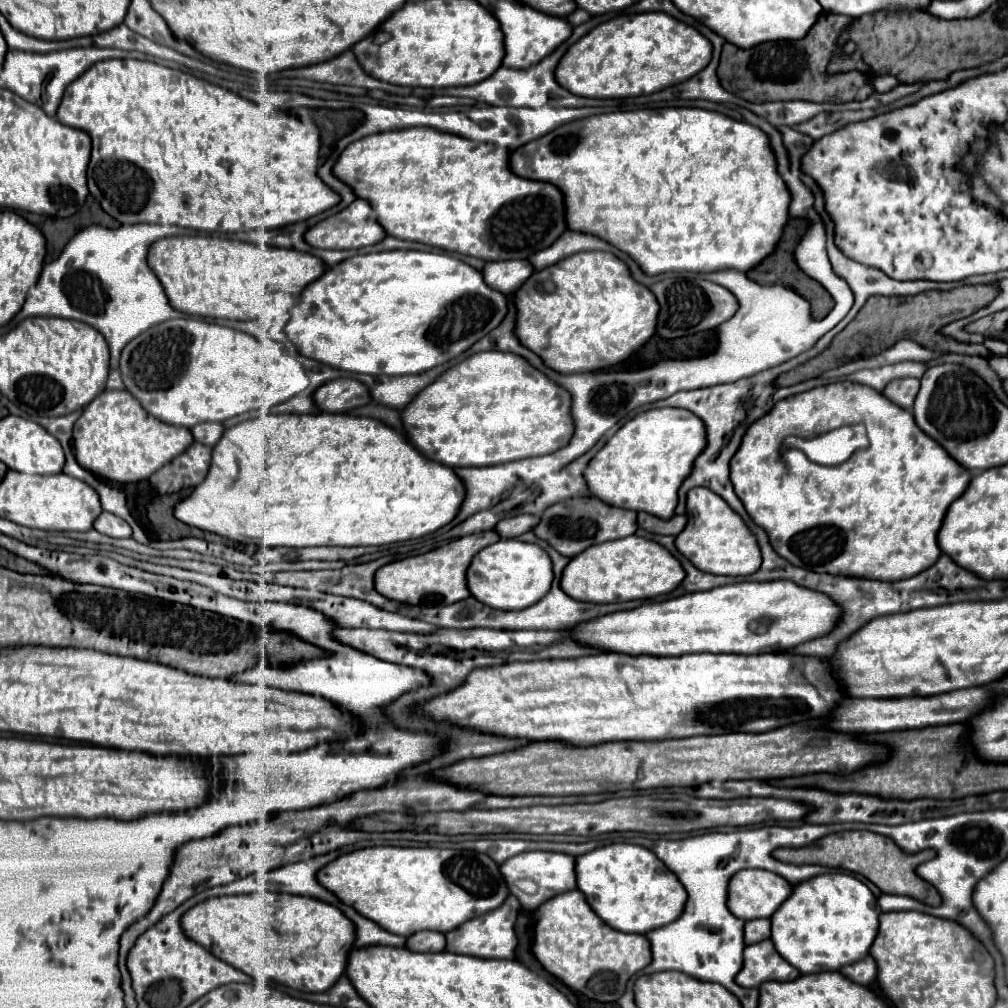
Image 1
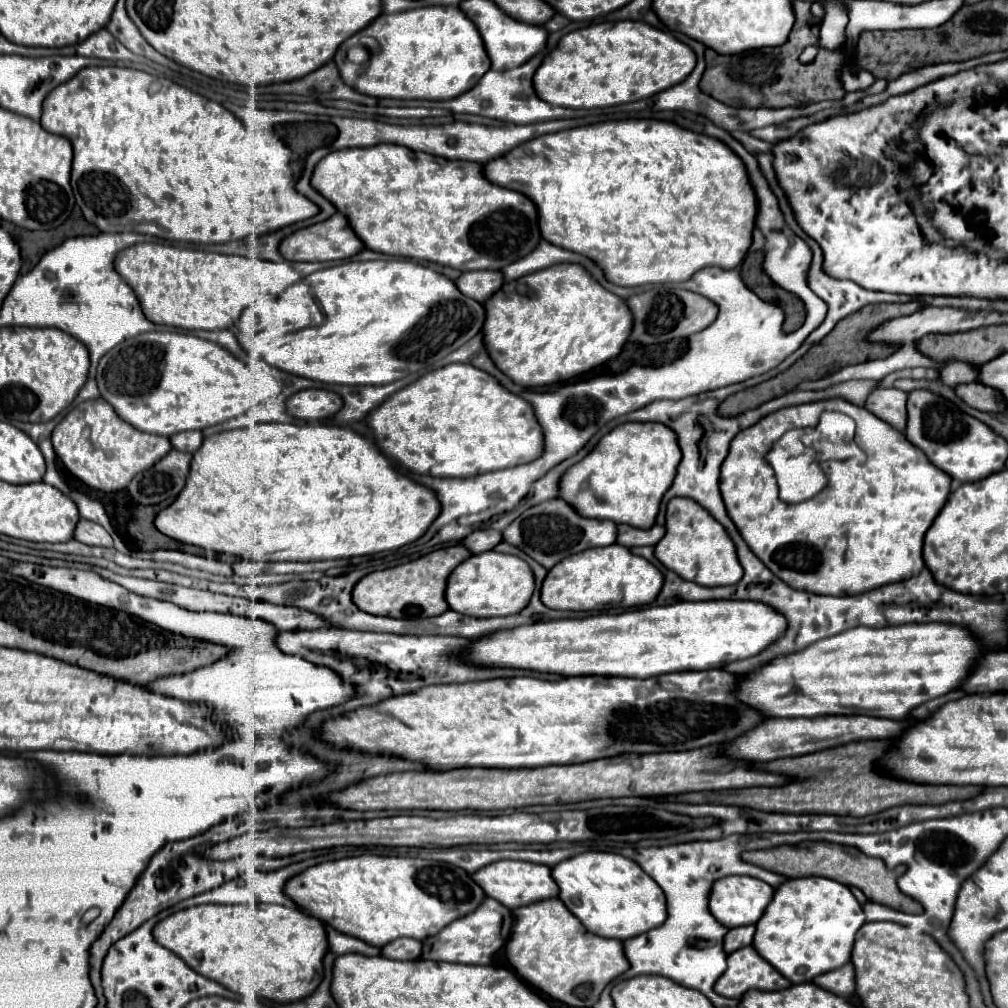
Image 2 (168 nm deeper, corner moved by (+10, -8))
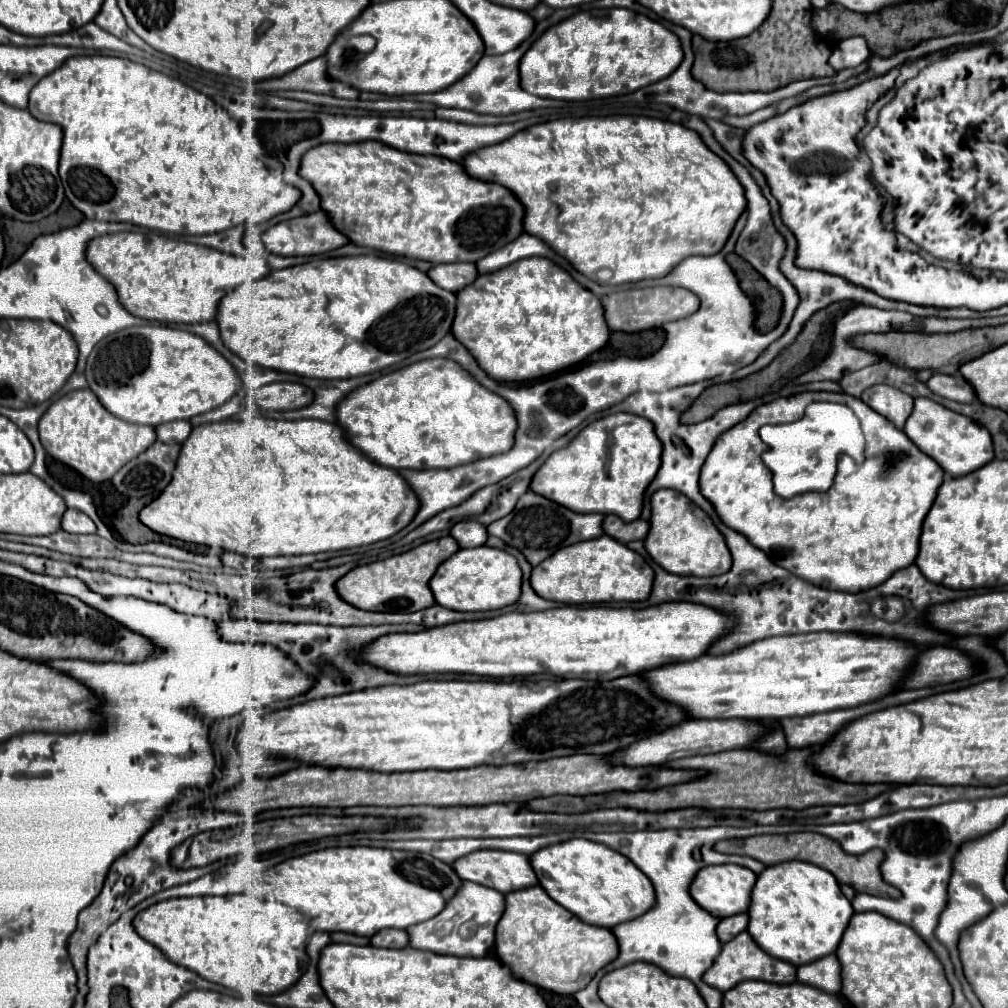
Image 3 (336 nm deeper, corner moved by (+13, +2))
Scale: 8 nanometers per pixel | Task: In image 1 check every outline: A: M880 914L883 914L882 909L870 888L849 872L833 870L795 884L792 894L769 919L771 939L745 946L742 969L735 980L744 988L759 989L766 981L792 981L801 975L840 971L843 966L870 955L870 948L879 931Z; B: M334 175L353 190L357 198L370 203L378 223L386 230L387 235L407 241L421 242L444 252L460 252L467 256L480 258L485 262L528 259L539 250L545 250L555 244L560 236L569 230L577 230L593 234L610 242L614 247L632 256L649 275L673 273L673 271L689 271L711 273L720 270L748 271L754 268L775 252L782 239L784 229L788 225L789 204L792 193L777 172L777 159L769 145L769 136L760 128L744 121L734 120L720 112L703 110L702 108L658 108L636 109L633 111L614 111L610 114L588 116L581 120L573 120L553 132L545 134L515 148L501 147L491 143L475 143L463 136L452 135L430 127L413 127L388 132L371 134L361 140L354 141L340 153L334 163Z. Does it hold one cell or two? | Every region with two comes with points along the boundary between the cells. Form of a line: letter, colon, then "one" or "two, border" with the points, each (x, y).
A: two, border (771, 938), (775, 949), (801, 974)
B: two, border (512, 151), (510, 166), (515, 173), (522, 177), (549, 181), (562, 193), (568, 228)

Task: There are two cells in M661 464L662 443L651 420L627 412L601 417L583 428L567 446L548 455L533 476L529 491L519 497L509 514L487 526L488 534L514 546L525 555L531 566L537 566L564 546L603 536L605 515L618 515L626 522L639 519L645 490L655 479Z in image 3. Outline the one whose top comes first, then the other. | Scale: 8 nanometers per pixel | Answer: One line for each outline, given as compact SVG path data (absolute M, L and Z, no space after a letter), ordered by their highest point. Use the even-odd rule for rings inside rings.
M627 412L611 413L591 422L561 449L548 455L532 478L530 490L577 513L618 515L623 521L639 519L643 510L645 490L662 464L662 443L651 420Z
M529 489L517 502L517 505L505 517L487 526L488 534L503 540L505 544L514 546L525 555L531 566L537 566L550 558L556 550L577 542L594 540L603 536L603 520L605 515L599 513L577 513L567 507L545 498Z

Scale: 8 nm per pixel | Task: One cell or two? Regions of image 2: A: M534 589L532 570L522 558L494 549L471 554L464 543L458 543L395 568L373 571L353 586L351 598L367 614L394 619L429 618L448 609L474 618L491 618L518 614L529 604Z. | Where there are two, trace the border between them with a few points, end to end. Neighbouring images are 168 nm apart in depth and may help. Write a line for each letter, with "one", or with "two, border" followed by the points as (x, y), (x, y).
A: two, border (471, 555), (464, 559), (447, 576), (443, 595), (449, 608)

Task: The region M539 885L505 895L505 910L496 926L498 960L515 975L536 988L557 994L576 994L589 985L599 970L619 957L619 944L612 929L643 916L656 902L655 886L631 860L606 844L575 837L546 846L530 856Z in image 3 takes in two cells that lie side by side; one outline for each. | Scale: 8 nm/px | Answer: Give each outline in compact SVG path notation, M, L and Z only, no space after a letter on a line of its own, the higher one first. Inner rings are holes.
M575 837L546 846L530 859L539 885L555 902L585 924L613 929L617 924L643 916L655 906L655 886L649 877L606 844Z
M541 885L505 895L505 910L496 926L494 943L498 960L515 975L536 988L553 990L557 994L576 994L589 985L599 970L619 957L619 944L612 929L585 924L566 908L555 902Z

